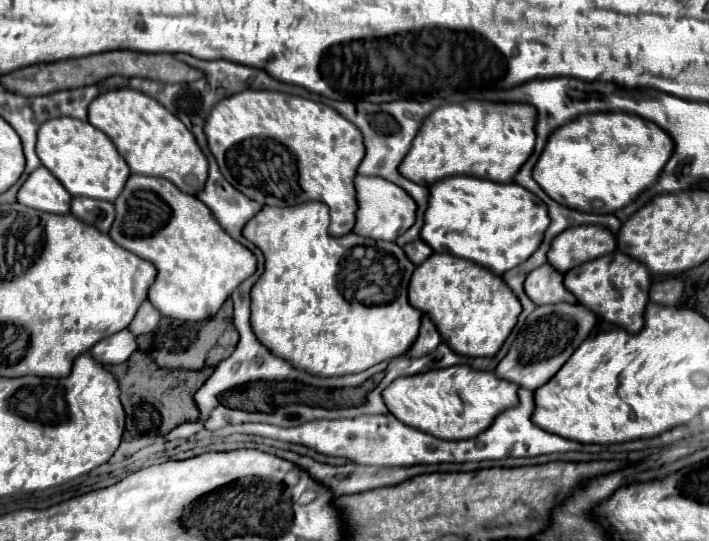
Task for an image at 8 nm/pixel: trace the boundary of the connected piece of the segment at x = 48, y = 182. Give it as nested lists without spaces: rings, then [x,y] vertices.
[[[44,166],[34,170],[18,192],[18,202],[24,206],[34,206],[34,210],[46,210],[52,214],[68,214],[70,200],[72,196]]]

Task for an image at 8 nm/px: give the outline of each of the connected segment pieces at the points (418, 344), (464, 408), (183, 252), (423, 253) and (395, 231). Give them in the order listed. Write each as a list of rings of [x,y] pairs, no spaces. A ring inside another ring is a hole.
[[[424,314],[416,342],[414,342],[414,344],[410,346],[410,350],[406,350],[406,354],[402,354],[402,356],[406,356],[406,358],[420,358],[420,356],[426,356],[426,354],[430,354],[440,342],[442,342],[442,338],[440,338],[438,330],[434,328],[432,320]]]
[[[454,366],[396,378],[382,392],[382,396],[388,410],[402,424],[442,440],[466,440],[486,430],[486,426],[490,426],[490,422],[502,410],[518,406],[516,390],[518,386],[496,378],[494,372],[472,370],[470,366]]]
[[[132,174],[122,194],[116,198],[114,208],[116,218],[108,236],[118,246],[156,266],[158,274],[148,290],[148,300],[162,316],[182,322],[200,322],[212,318],[220,310],[224,300],[240,286],[240,282],[244,282],[256,270],[256,256],[248,248],[232,240],[202,202],[196,196],[180,192],[172,182],[164,178]]]
[[[416,240],[416,242],[406,244],[406,246],[404,246],[404,250],[406,250],[406,256],[410,258],[410,262],[414,262],[416,266],[418,266],[420,262],[424,262],[424,260],[432,254],[430,246],[428,246],[428,244],[424,244],[422,240]]]
[[[356,176],[354,180],[356,186],[356,224],[354,230],[356,234],[362,234],[364,238],[374,238],[374,240],[396,240],[400,234],[404,234],[416,220],[416,204],[414,200],[396,184],[382,180],[382,178],[372,178],[372,176]]]

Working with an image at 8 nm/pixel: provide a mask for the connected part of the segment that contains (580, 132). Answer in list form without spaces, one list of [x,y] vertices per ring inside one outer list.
[[[582,114],[550,134],[532,170],[532,178],[562,206],[594,214],[614,214],[656,182],[672,150],[672,138],[660,126],[636,114]]]

